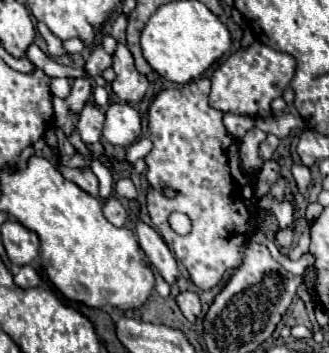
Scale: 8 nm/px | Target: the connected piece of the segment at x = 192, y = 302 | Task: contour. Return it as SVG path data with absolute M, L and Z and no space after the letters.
M181 292L175 300L177 300L181 312L185 314L185 318L187 318L189 322L195 322L197 316L201 314L201 302L199 302L199 296L197 296L195 292Z

